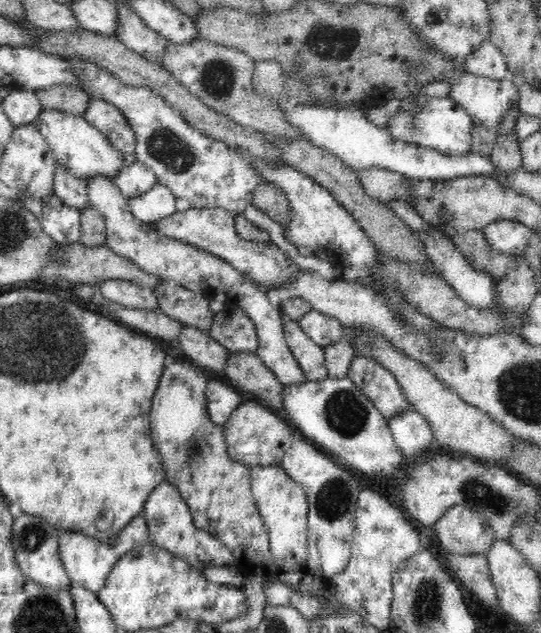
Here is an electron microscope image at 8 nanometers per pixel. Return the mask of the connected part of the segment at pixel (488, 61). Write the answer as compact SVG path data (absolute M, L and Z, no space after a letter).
M485 41L474 53L467 56L465 61L466 73L477 77L501 80L510 76L507 69L507 60L503 53L491 41Z

